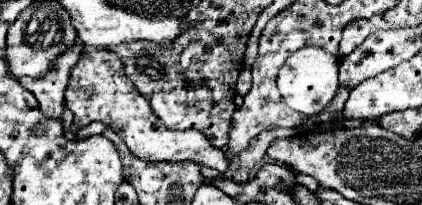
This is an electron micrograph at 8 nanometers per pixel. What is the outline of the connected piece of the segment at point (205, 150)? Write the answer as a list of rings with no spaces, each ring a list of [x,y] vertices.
[[[85,49],[85,55],[71,69],[69,87],[65,91],[65,103],[73,111],[73,123],[85,127],[93,121],[109,125],[129,147],[133,155],[143,161],[195,161],[205,167],[213,167],[219,173],[227,169],[227,157],[221,149],[213,147],[207,137],[197,129],[169,131],[165,125],[151,113],[147,99],[131,85],[123,73],[123,63],[119,57],[113,57],[107,49]]]

